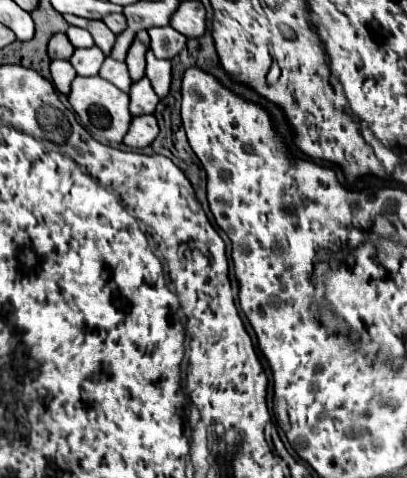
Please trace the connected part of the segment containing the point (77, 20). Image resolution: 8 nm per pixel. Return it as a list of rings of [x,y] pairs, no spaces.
[[[64,16],[68,24],[72,26],[78,26],[78,28],[84,28],[92,34],[96,46],[108,56],[110,50],[114,48],[114,42],[116,42],[116,34],[112,30],[108,30],[108,26],[102,22],[102,20],[88,20],[88,18],[80,18],[80,16]]]

